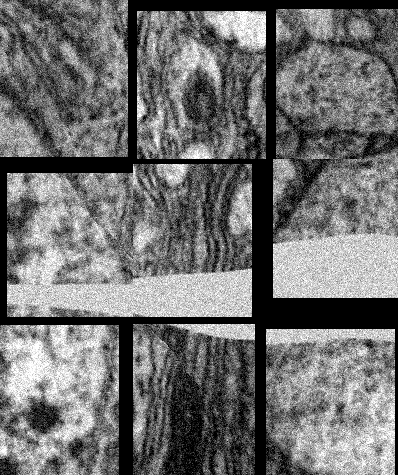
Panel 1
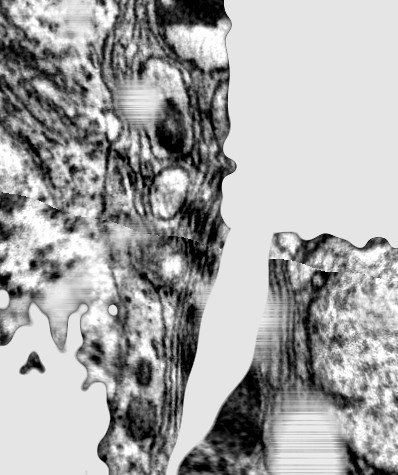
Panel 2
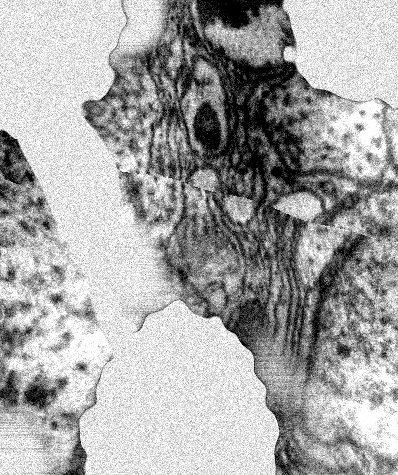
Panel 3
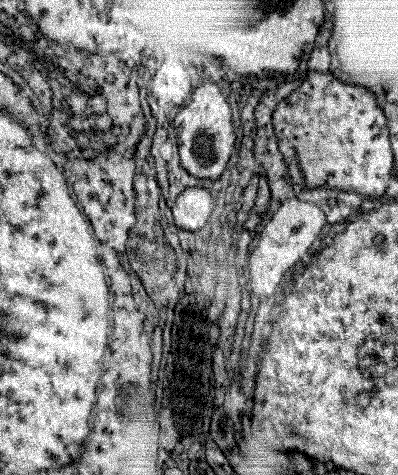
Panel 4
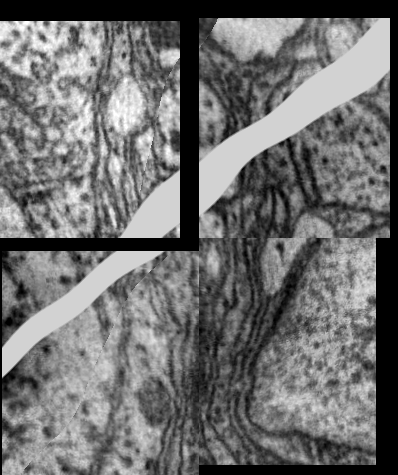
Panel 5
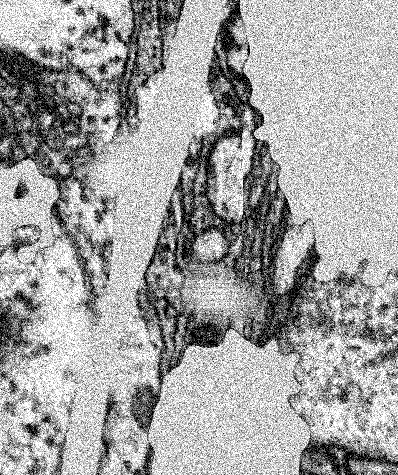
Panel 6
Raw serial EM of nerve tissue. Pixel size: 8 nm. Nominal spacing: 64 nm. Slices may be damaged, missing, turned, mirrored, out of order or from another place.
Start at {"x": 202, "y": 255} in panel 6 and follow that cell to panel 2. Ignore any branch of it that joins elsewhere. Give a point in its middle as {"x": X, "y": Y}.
{"x": 169, "y": 194}

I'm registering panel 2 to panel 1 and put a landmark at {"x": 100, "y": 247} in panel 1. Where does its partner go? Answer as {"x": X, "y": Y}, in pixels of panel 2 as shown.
{"x": 90, "y": 231}

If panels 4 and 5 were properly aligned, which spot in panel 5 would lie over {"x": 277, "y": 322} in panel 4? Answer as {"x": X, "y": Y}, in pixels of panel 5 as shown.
{"x": 283, "y": 314}

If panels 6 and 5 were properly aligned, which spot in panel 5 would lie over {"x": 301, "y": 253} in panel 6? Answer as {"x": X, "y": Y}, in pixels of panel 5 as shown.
{"x": 290, "y": 258}

